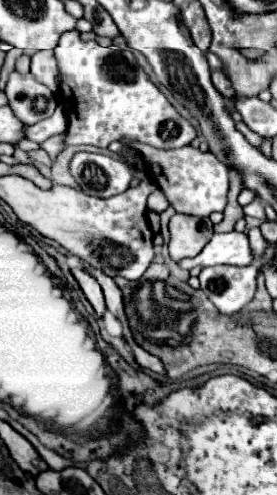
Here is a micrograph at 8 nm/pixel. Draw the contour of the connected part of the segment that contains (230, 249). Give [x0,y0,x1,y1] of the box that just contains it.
[180,232,254,270]

